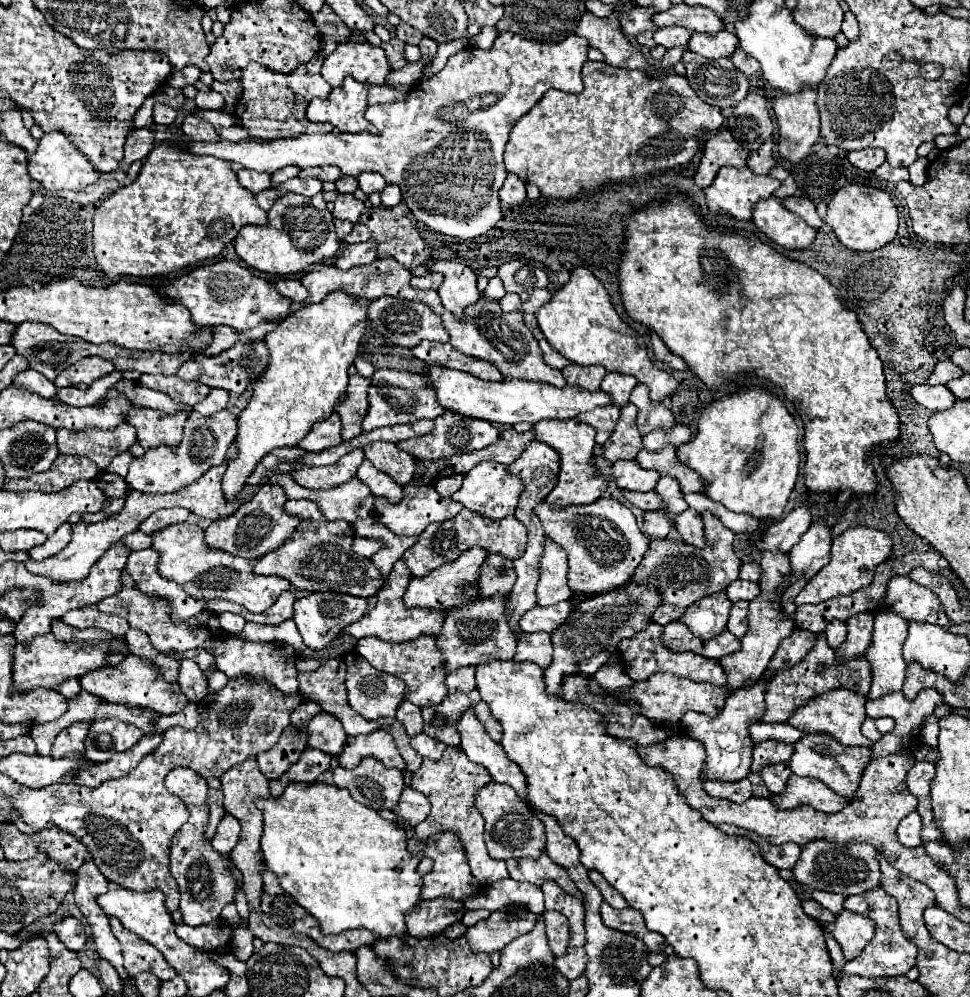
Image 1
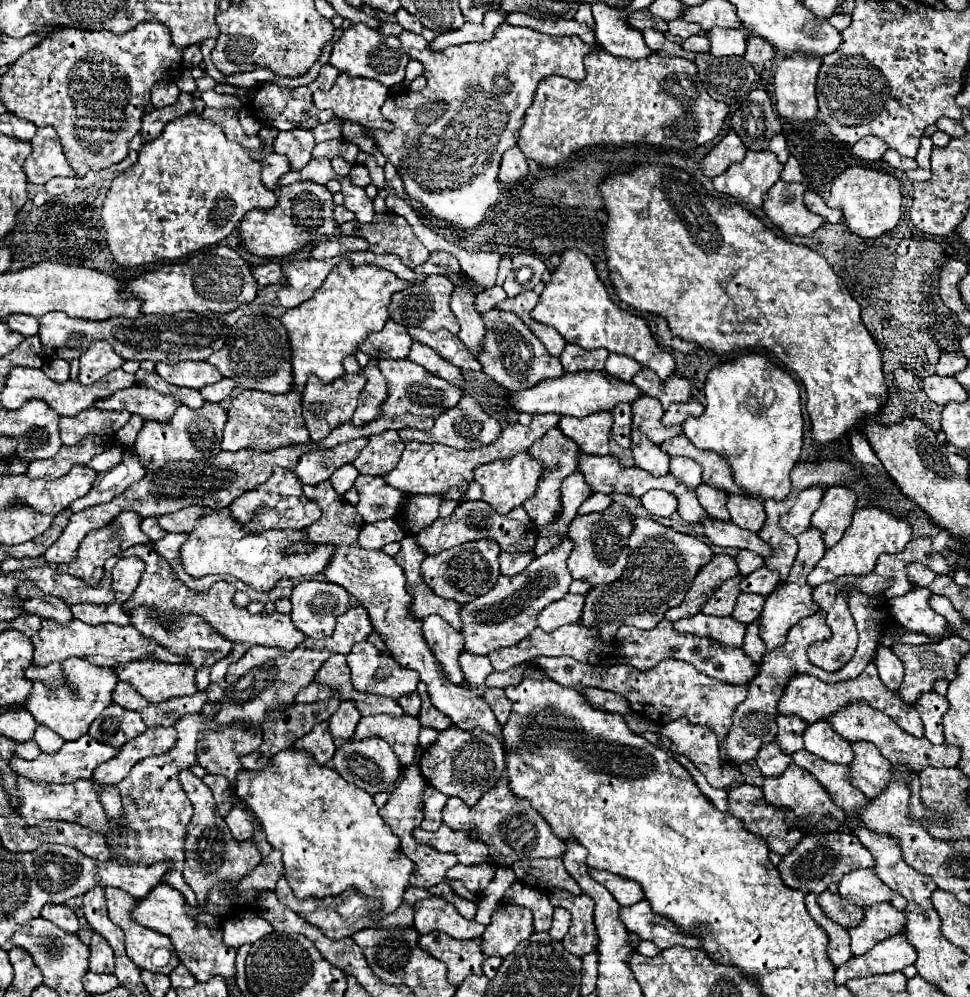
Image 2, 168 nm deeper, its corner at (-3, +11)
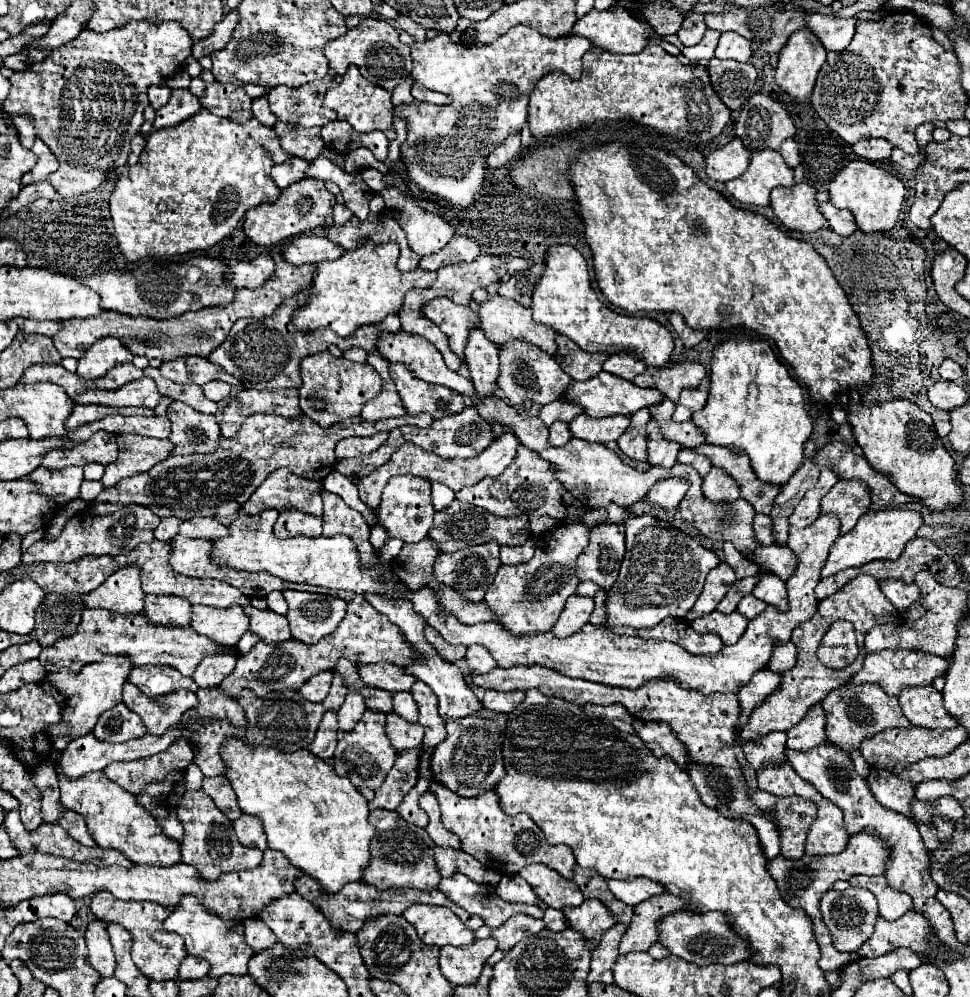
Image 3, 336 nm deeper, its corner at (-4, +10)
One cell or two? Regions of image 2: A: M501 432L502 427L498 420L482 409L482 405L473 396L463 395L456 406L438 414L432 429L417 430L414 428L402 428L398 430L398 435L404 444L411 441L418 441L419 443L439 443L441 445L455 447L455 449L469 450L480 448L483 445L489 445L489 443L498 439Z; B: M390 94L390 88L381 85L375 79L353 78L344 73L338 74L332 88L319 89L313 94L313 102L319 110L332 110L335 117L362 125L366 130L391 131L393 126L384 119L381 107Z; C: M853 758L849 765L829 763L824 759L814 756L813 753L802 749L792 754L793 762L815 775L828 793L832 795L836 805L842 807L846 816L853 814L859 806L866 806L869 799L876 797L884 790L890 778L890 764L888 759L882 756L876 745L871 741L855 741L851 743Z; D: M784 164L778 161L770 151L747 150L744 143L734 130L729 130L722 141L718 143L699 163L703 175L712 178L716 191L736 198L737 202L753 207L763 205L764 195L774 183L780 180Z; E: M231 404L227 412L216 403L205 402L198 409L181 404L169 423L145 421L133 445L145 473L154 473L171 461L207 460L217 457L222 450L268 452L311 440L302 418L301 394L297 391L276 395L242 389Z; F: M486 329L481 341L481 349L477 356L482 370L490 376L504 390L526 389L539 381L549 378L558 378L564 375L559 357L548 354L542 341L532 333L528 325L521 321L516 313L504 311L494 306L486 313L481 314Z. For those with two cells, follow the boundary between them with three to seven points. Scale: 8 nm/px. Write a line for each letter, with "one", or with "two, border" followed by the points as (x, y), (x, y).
A: one
B: one
C: two, border (847, 766), (847, 780), (868, 799)
D: two, border (747, 150), (740, 160), (732, 162), (720, 174), (712, 178)
E: two, border (227, 411), (227, 420), (223, 426), (220, 443), (222, 449)
F: one

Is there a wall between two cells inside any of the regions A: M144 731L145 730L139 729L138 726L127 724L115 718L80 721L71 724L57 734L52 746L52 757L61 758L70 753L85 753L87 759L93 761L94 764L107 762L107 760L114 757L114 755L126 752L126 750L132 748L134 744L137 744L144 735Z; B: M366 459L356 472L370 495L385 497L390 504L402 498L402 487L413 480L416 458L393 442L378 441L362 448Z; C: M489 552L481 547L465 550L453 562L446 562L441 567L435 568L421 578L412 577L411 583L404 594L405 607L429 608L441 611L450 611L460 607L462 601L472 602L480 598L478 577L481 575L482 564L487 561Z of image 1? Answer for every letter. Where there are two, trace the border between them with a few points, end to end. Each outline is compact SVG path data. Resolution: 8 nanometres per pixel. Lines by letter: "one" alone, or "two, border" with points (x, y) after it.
A: two, border (92, 721), (84, 739), (84, 752)
B: two, border (366, 459), (384, 472), (402, 486)
C: one

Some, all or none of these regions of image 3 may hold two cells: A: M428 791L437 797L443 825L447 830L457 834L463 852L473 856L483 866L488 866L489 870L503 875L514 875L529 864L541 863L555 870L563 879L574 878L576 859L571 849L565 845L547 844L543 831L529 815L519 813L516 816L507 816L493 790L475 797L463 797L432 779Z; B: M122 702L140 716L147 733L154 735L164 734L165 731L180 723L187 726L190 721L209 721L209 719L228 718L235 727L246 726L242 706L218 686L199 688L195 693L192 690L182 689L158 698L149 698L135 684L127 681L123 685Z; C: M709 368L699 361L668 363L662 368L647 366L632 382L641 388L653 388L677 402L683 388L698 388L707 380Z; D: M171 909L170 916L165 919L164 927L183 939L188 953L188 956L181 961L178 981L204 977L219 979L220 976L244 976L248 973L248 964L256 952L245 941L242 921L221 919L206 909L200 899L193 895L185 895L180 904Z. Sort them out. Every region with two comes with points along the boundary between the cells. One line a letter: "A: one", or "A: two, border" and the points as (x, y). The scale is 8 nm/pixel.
A: one
B: two, border (194, 693), (197, 700), (196, 704), (181, 717), (182, 722)
C: one
D: two, border (188, 955), (202, 957), (209, 964), (208, 976)

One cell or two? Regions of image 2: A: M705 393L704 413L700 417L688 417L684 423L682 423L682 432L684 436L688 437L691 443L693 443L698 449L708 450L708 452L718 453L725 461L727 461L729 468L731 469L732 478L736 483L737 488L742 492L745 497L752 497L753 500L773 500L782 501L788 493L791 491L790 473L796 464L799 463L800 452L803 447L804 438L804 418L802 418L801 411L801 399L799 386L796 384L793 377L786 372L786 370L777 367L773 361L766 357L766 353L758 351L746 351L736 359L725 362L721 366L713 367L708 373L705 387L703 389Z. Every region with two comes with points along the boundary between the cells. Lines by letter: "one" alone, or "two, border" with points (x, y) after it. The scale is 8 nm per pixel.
A: one

